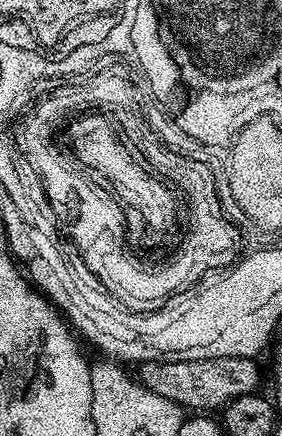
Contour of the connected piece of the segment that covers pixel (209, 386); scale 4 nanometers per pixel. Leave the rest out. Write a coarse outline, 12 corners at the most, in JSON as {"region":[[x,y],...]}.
{"region":[[245,354],[146,360],[140,379],[182,409],[221,410],[258,391]]}

